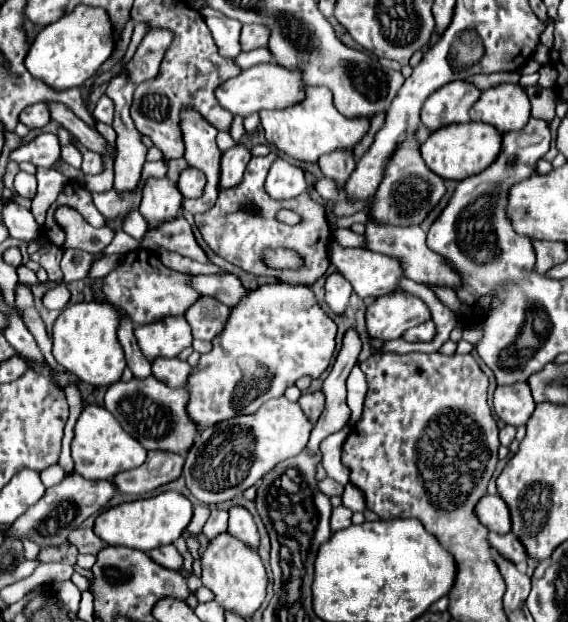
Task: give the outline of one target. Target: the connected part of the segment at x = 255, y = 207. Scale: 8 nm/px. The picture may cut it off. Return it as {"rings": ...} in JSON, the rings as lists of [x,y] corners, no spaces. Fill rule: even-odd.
{"rings":[[[269,153],[267,157],[251,157],[243,181],[235,189],[221,191],[213,209],[209,209],[207,213],[195,215],[195,225],[197,225],[199,233],[203,235],[205,243],[219,257],[245,269],[247,273],[269,275],[269,277],[275,277],[275,279],[285,281],[285,283],[305,283],[307,285],[307,283],[313,283],[315,279],[319,279],[321,275],[325,275],[325,271],[329,267],[327,247],[331,241],[331,231],[329,231],[329,225],[325,221],[323,207],[315,199],[311,199],[309,191],[305,191],[305,193],[301,193],[289,201],[275,201],[275,199],[267,197],[263,183],[265,183],[267,171],[275,159],[277,159],[277,153]],[[279,209],[293,209],[303,217],[303,221],[299,225],[293,225],[293,227],[279,223],[275,219]],[[279,247],[297,251],[303,259],[303,265],[297,269],[273,269],[273,267],[269,267],[263,261],[263,253],[267,249],[279,249]]]}

